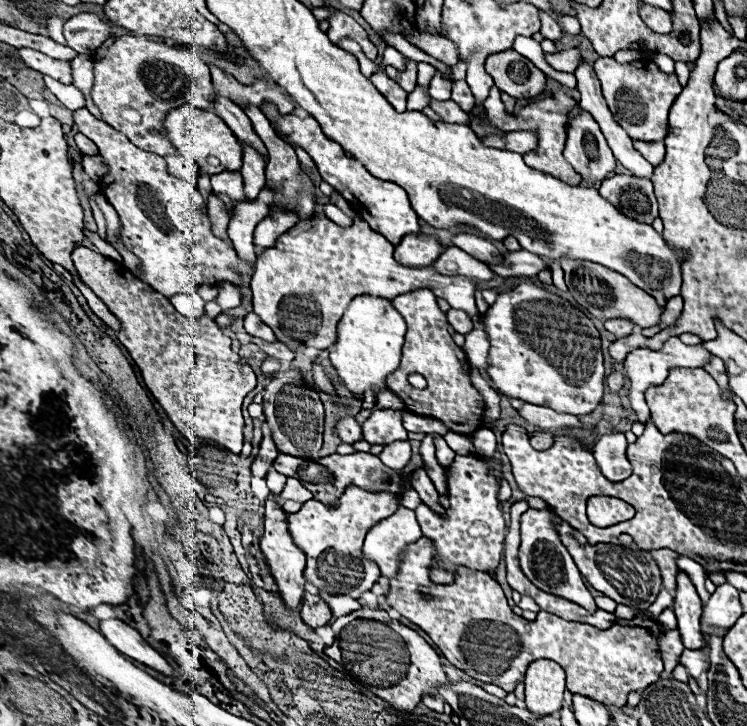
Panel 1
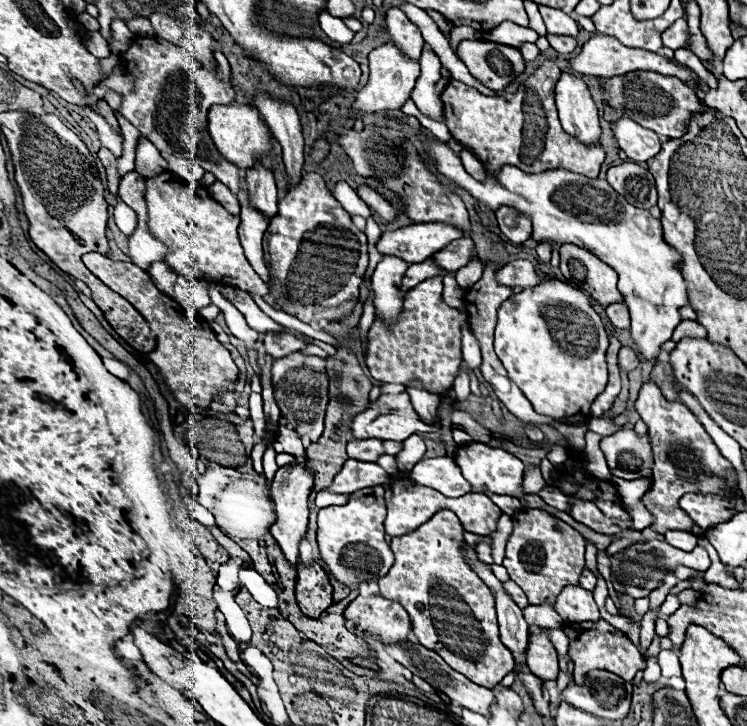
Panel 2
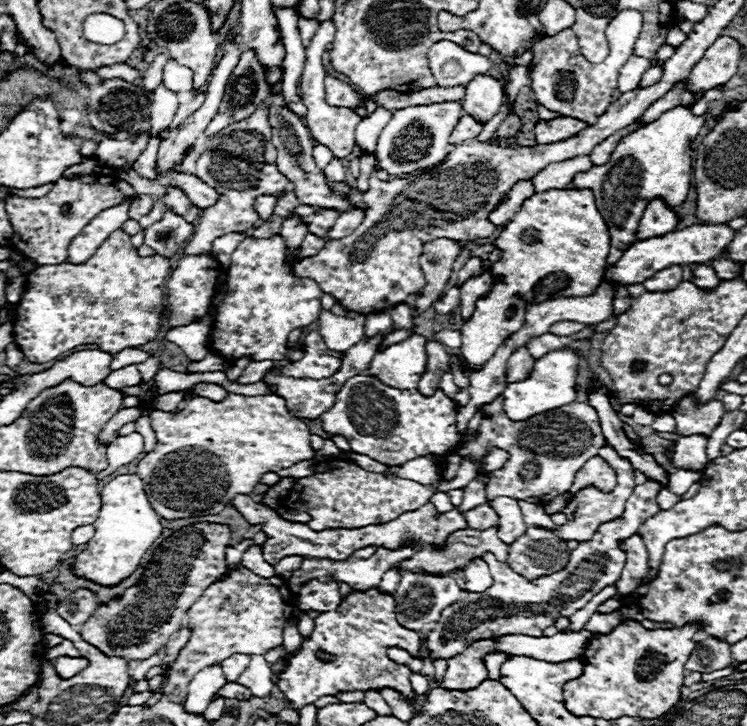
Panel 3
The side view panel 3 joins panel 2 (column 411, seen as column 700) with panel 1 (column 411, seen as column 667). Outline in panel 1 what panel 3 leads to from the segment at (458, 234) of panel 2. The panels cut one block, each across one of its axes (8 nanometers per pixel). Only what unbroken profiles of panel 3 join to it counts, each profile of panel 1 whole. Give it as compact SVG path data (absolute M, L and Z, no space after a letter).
M410 234L410 236L404 236L402 242L396 246L394 260L400 262L402 266L426 268L436 262L440 252L442 252L442 246L434 236Z

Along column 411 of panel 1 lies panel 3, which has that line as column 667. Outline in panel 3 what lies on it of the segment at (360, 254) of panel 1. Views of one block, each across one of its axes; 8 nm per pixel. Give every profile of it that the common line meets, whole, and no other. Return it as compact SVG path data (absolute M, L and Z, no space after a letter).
M674 264L672 268L664 268L656 272L656 276L648 278L644 286L648 292L668 292L668 290L674 290L680 282L682 282L682 266Z

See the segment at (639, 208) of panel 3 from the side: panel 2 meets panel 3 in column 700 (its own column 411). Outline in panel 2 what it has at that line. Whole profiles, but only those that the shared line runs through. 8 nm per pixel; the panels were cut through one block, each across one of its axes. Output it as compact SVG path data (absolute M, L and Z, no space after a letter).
M402 118L406 126L412 126L426 144L426 152L436 160L440 174L468 190L476 200L484 202L490 210L500 206L516 208L534 222L534 240L568 242L590 250L608 266L618 272L618 290L630 308L632 338L644 358L654 358L660 344L670 340L674 328L681 322L680 308L688 304L688 286L682 278L680 252L670 246L662 236L660 220L648 210L636 208L622 200L622 196L604 178L586 178L568 170L548 170L540 174L526 174L516 166L504 166L492 184L492 176L486 182L476 182L462 166L460 158L448 148L446 142L428 138L420 132L418 118Z

